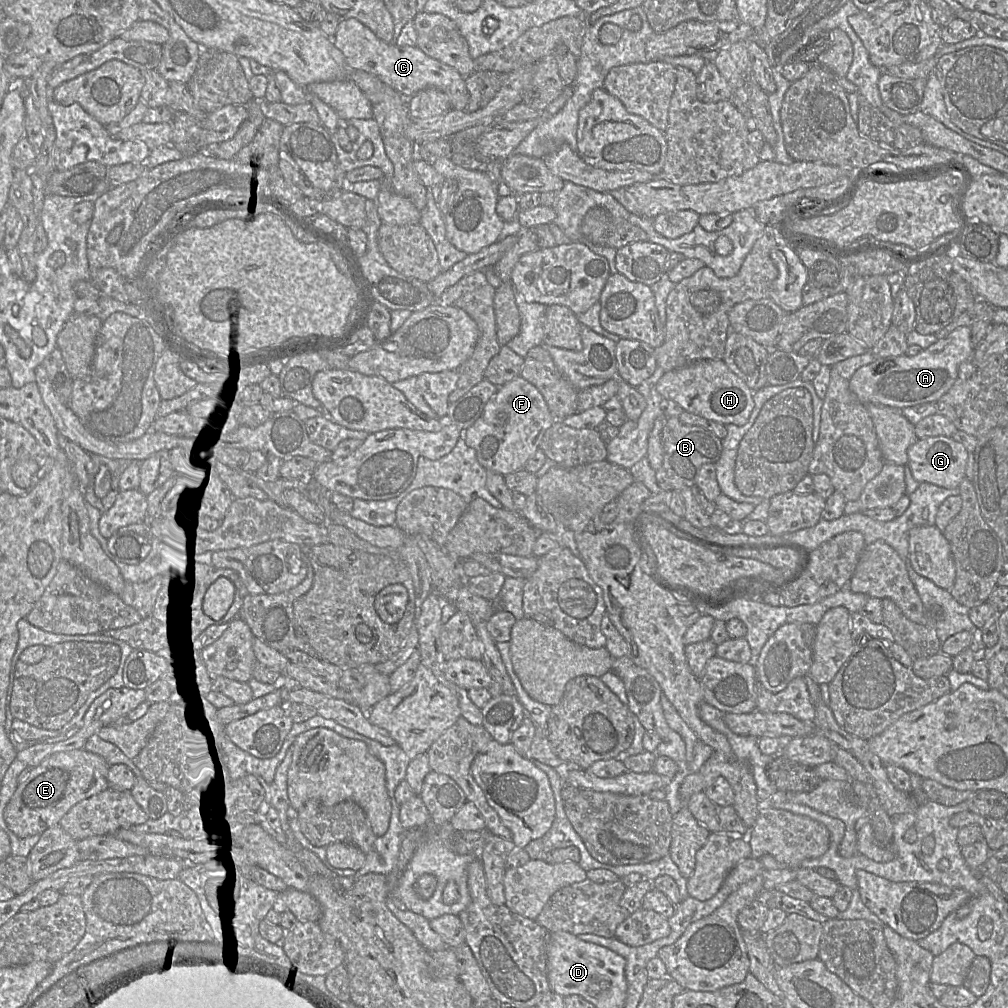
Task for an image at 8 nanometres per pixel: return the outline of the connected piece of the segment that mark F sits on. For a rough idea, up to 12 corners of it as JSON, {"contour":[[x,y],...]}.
{"contour":[[522,376],[463,431],[487,472],[524,469],[553,423]]}

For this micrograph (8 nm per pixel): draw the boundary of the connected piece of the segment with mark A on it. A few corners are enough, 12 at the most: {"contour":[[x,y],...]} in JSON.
{"contour":[[962,326],[917,355],[860,367],[849,387],[863,404],[935,403],[971,359]]}

